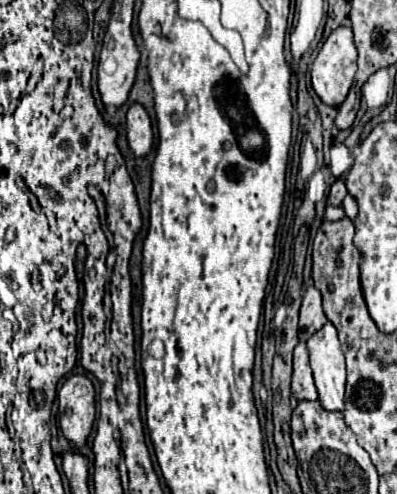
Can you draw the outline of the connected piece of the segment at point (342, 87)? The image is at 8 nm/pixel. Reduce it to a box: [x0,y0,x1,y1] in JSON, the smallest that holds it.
[312,26,356,108]

